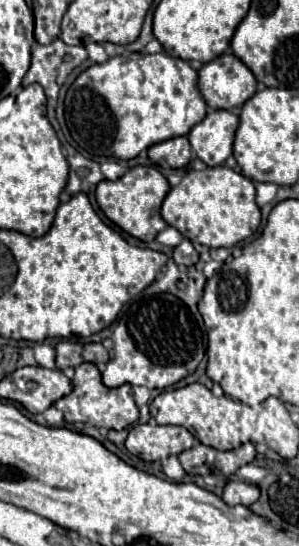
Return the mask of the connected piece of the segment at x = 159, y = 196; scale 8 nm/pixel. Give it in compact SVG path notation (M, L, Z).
M135 166L135 168L127 170L115 182L101 180L97 184L95 198L97 198L97 204L103 210L103 214L111 222L115 222L121 230L125 230L127 234L131 234L143 242L151 242L151 240L155 240L155 236L163 228L167 228L165 220L159 214L161 202L163 202L167 192L169 192L169 182L155 166Z

